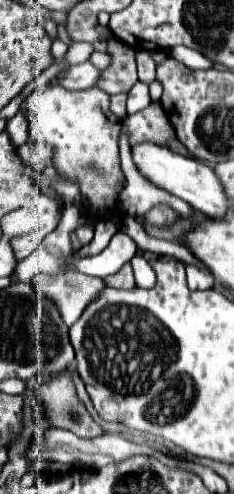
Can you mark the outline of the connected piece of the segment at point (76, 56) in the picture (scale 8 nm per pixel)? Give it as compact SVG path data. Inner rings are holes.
M75 42L69 46L67 54L63 56L63 60L69 64L69 66L75 66L75 64L81 64L85 60L89 60L93 52L93 44L83 44L83 42Z

